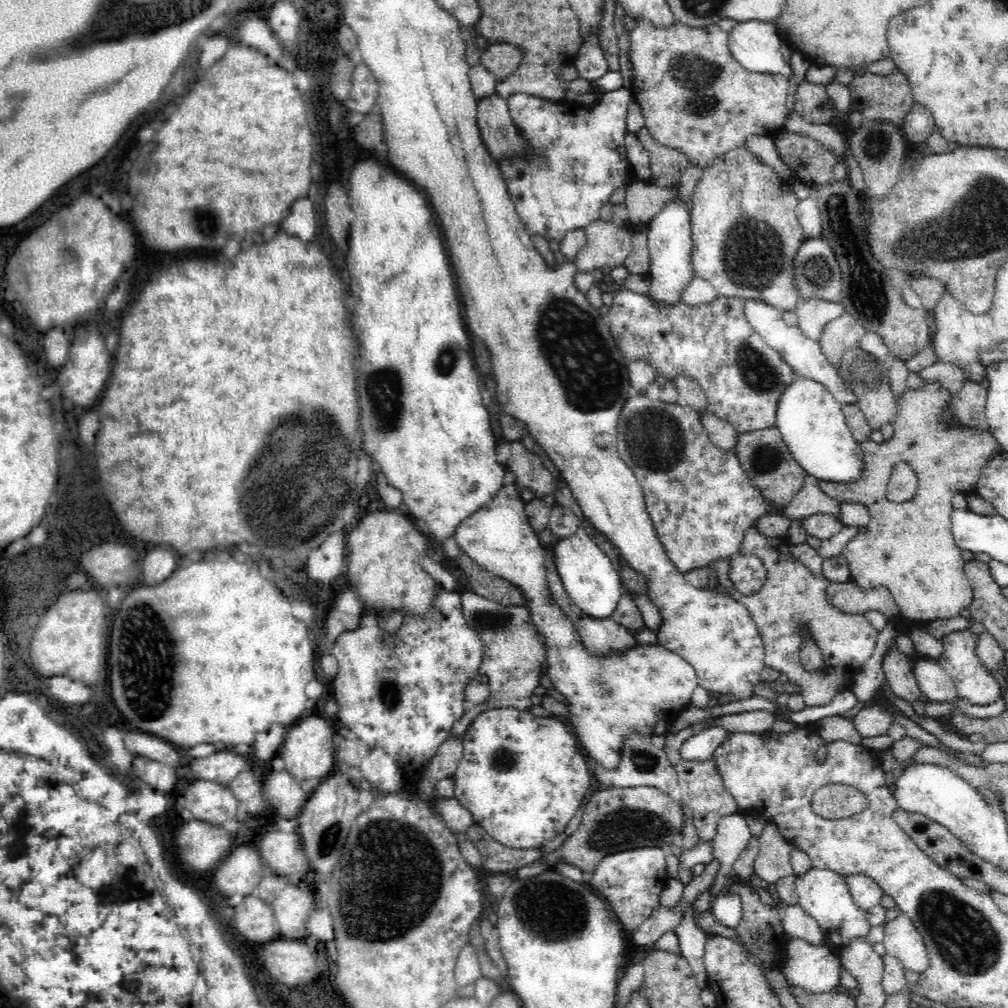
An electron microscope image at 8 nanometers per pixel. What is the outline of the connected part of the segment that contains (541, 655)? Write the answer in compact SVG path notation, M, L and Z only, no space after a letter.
M472 590L460 594L462 610L466 614L466 622L470 628L474 628L482 640L484 640L484 660L480 666L480 674L488 676L488 690L490 698L484 704L472 706L458 718L454 724L454 730L448 736L464 736L470 724L476 720L478 714L494 708L518 708L528 710L532 706L530 696L536 686L540 686L540 676L544 674L546 666L546 642L536 632L534 624L530 622L530 612L526 606L504 606L498 602L492 602Z

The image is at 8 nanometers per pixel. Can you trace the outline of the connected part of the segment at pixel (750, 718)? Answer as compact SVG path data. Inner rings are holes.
M752 710L742 714L726 714L716 720L716 726L722 726L726 730L734 732L746 732L746 734L764 734L770 732L770 728L776 724L776 714L766 710Z

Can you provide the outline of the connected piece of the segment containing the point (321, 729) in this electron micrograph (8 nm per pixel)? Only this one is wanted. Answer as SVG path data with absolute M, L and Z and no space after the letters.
M302 716L298 724L294 724L288 734L286 740L280 748L280 756L286 762L286 770L298 780L316 780L322 782L326 780L334 770L334 752L336 752L336 744L338 744L338 736L334 732L334 728L320 716Z

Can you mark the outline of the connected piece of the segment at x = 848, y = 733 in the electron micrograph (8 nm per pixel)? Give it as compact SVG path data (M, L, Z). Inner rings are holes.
M826 716L812 724L812 728L822 736L822 746L834 744L834 742L850 742L850 744L862 744L862 736L856 734L854 720L842 718L842 716Z

